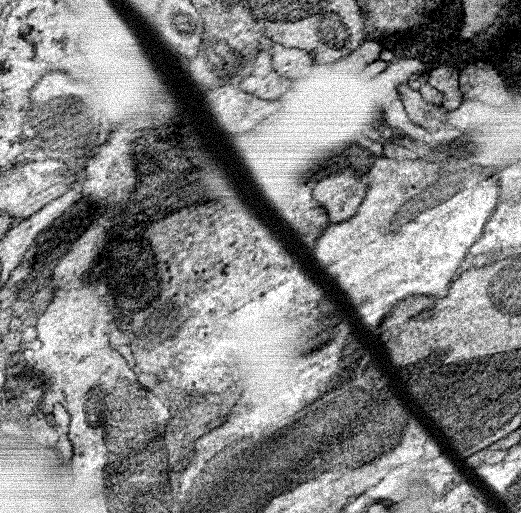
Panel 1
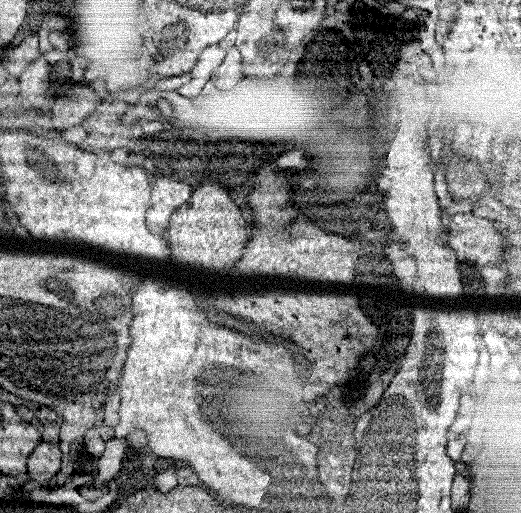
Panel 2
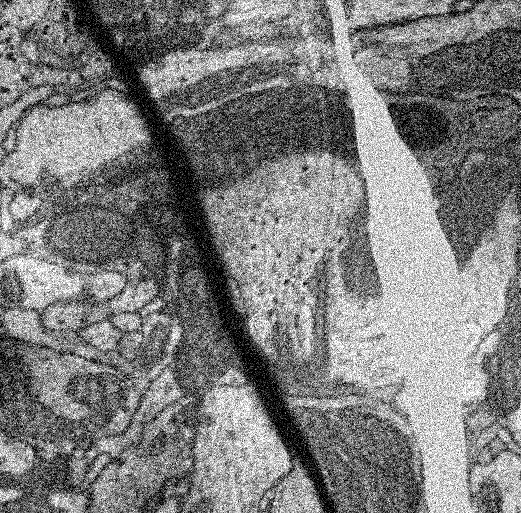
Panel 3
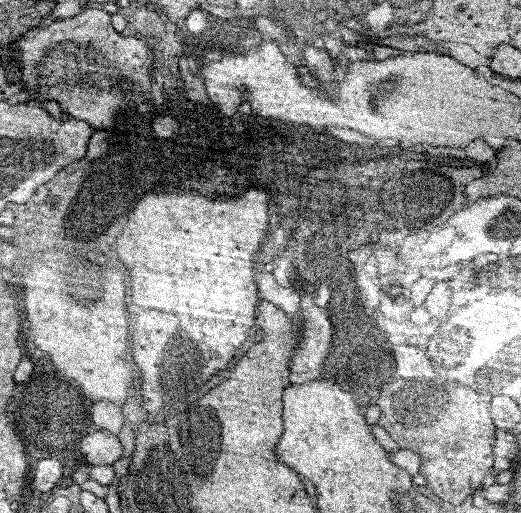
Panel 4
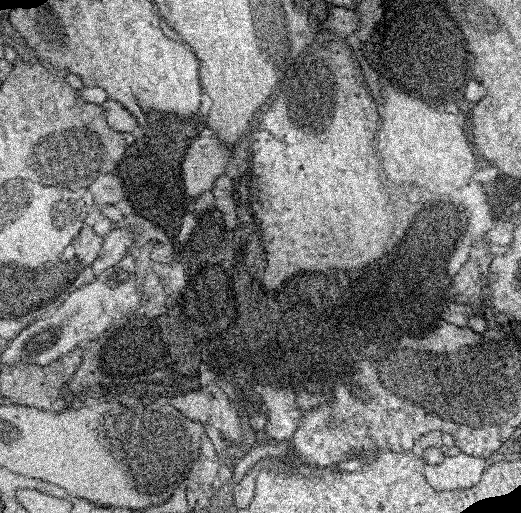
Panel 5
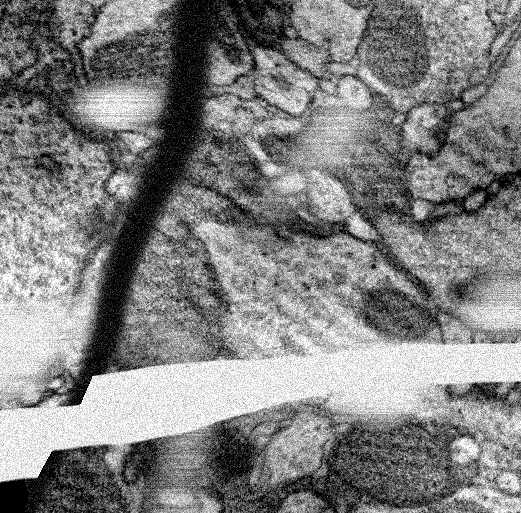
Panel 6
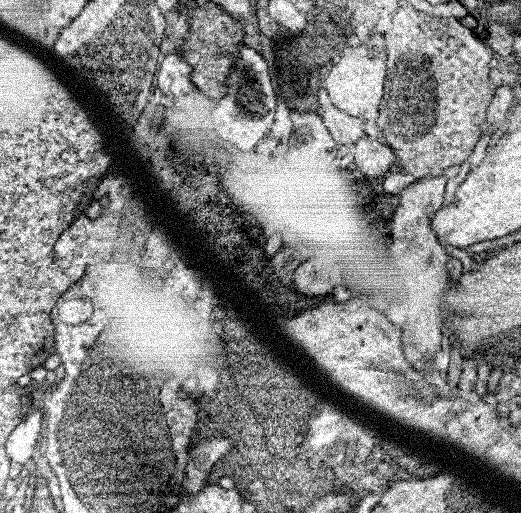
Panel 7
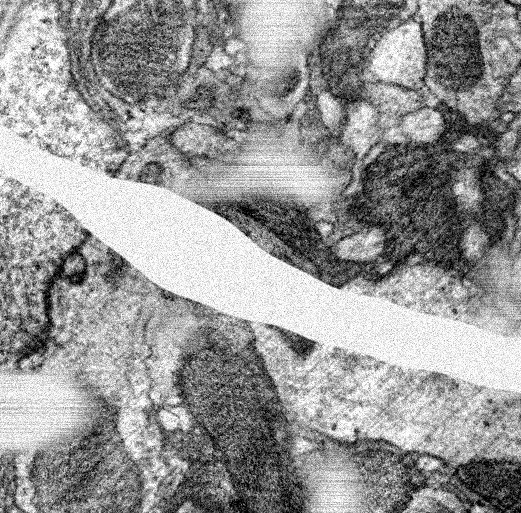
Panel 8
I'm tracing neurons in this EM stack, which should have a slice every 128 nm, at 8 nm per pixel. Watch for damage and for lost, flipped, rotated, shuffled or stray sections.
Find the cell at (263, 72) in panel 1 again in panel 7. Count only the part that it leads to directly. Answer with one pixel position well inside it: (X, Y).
(347, 130)

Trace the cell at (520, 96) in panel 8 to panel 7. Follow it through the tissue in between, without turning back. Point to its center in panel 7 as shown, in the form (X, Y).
(498, 110)

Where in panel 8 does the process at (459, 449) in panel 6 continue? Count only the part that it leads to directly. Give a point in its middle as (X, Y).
(426, 464)

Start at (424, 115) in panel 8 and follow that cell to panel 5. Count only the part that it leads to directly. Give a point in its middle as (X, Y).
(108, 188)

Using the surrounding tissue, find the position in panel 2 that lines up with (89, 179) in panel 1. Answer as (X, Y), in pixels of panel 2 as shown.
(447, 239)

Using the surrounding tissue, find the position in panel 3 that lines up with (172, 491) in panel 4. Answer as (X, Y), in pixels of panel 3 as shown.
(358, 477)

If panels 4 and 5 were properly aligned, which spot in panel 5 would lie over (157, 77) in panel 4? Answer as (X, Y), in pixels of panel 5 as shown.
(393, 398)

